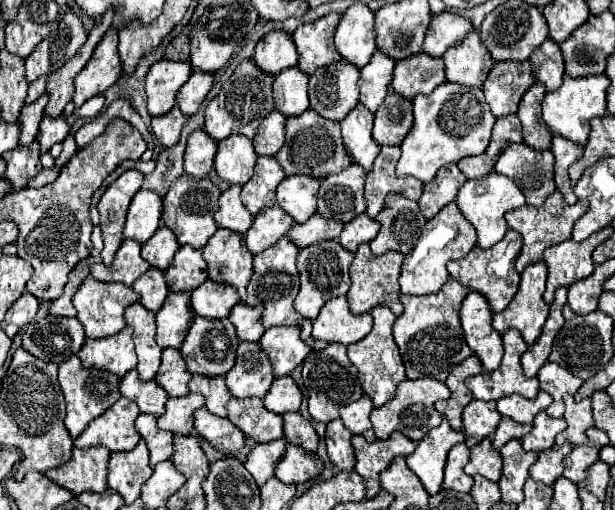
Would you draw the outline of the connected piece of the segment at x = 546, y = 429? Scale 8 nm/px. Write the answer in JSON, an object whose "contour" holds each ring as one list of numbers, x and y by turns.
{"contour":[[540,411,536,417,534,417,534,423,532,423,532,431,526,433,520,441,522,441,522,447,526,451,544,451,544,449,550,449,554,445,554,437,566,429,566,421,560,417,548,417,546,411]]}

